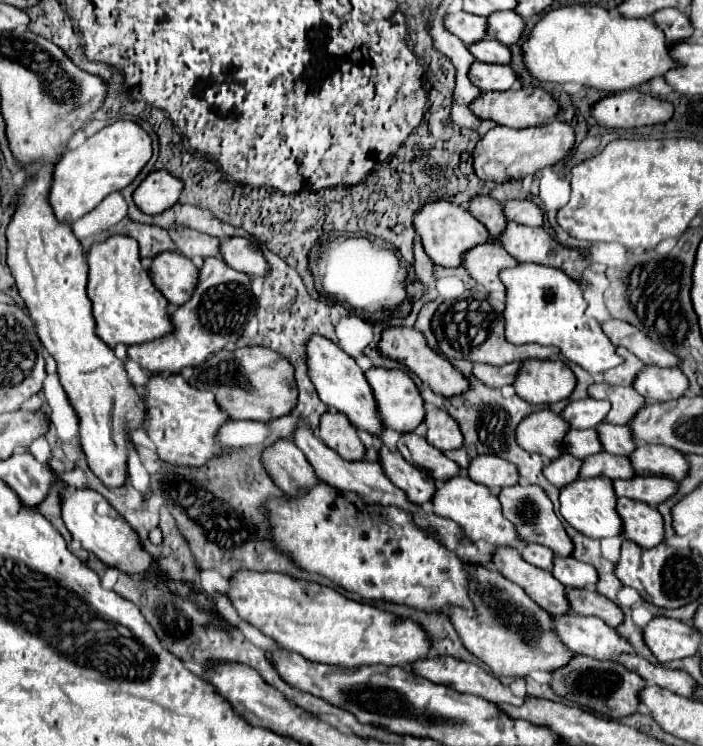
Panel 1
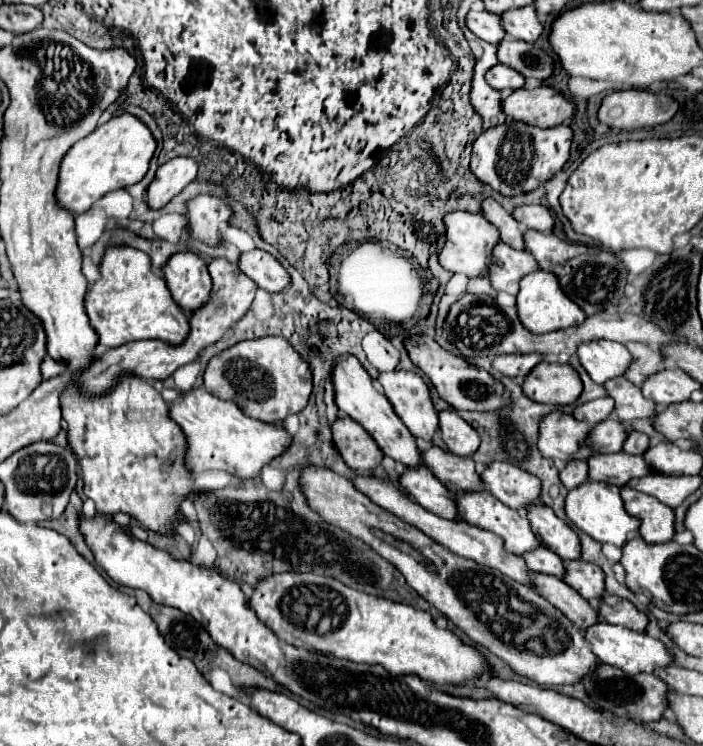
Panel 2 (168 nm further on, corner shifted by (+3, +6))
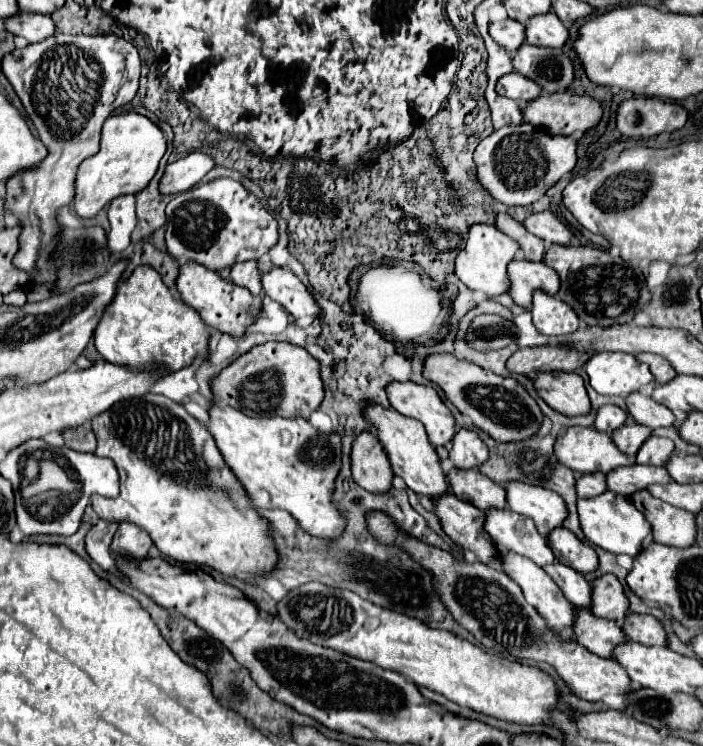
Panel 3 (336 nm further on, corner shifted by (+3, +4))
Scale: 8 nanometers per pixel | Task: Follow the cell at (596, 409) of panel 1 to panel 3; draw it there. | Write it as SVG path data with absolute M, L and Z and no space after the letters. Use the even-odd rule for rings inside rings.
M602 406L596 412L596 420L594 420L594 428L600 432L612 432L618 426L622 426L626 420L626 412L618 406Z

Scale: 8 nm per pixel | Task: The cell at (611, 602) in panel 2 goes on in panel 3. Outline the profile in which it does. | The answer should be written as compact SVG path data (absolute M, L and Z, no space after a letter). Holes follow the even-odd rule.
M628 612L626 622L622 624L622 632L632 642L650 644L650 646L666 644L666 632L664 632L662 624L654 616L648 616L648 614Z

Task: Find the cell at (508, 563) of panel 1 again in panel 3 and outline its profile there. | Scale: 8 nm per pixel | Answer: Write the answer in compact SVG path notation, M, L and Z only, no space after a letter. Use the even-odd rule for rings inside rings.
M574 608L574 634L584 648L602 658L610 658L614 644L624 638L616 620L602 620L592 612L582 612L582 608Z

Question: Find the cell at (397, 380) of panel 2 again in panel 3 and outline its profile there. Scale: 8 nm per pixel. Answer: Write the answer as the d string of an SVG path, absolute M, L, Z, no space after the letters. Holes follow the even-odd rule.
M390 382L386 386L390 406L424 424L432 446L444 446L454 436L454 416L432 386L416 382Z

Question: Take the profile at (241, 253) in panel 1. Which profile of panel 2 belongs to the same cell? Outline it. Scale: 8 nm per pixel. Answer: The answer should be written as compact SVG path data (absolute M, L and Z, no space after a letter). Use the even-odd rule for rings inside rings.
M264 250L244 252L240 256L238 266L244 270L248 278L252 278L266 292L282 292L290 284L290 276L284 266Z

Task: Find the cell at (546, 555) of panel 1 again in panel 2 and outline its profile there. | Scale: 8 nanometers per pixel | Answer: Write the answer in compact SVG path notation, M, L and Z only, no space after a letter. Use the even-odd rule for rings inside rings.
M540 546L540 550L534 550L534 554L524 554L526 564L530 566L532 572L542 572L542 574L552 574L558 578L564 578L564 562L560 560L558 554L548 550L546 546Z

